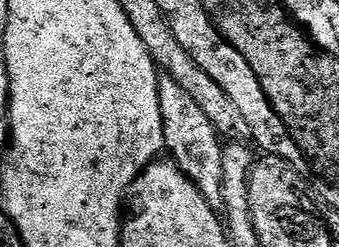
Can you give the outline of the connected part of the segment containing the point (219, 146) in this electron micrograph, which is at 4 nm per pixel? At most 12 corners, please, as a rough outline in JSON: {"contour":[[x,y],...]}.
{"contour":[[158,76],[168,156],[211,206],[223,138],[195,99]]}

